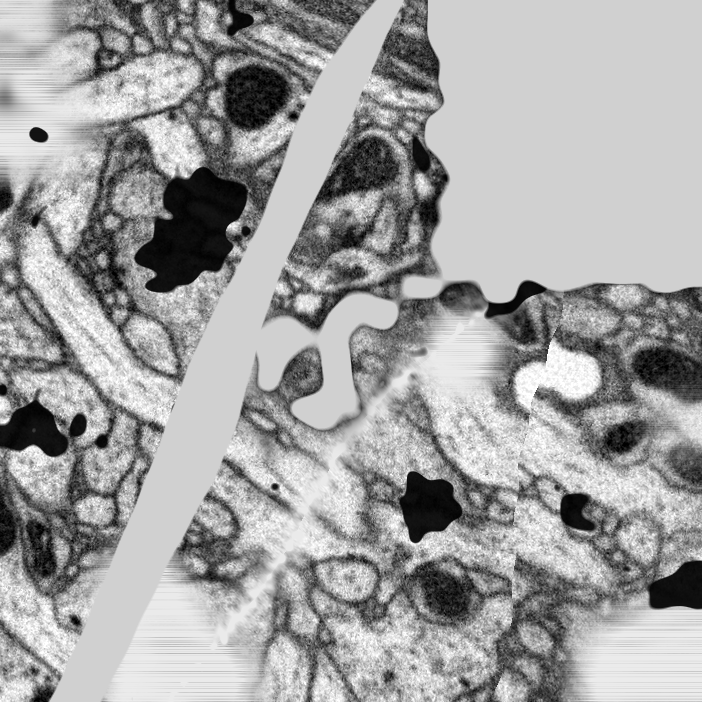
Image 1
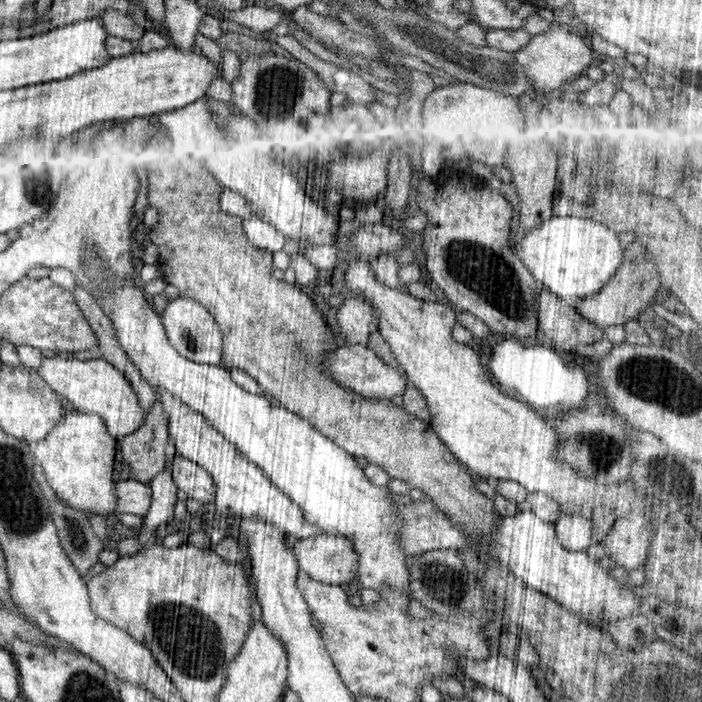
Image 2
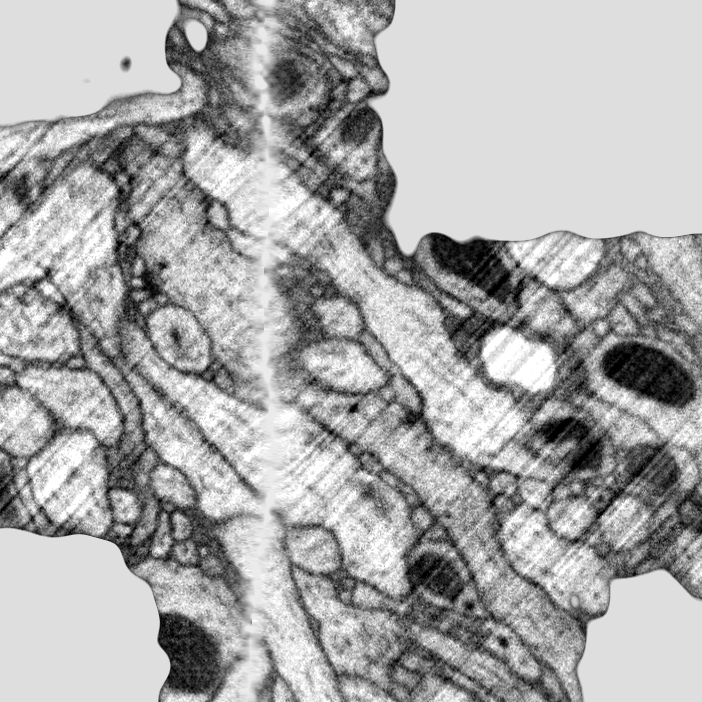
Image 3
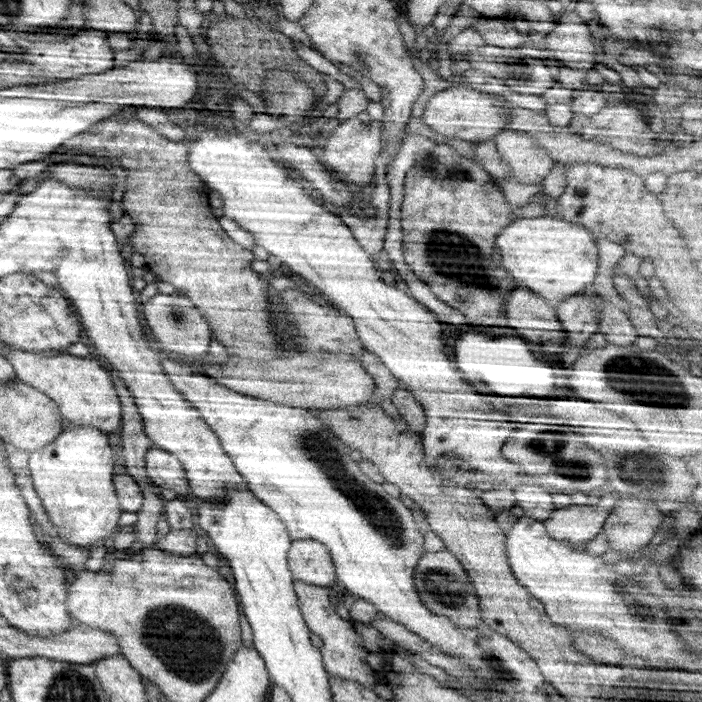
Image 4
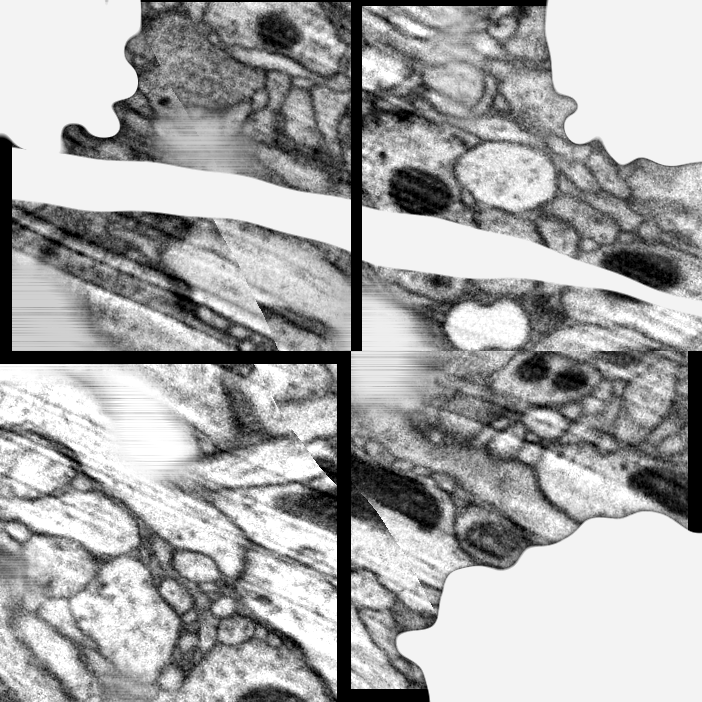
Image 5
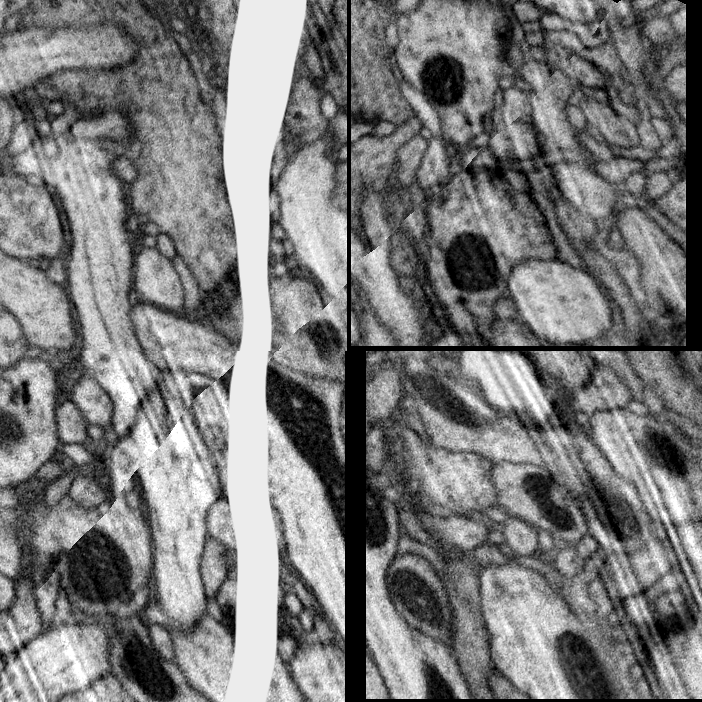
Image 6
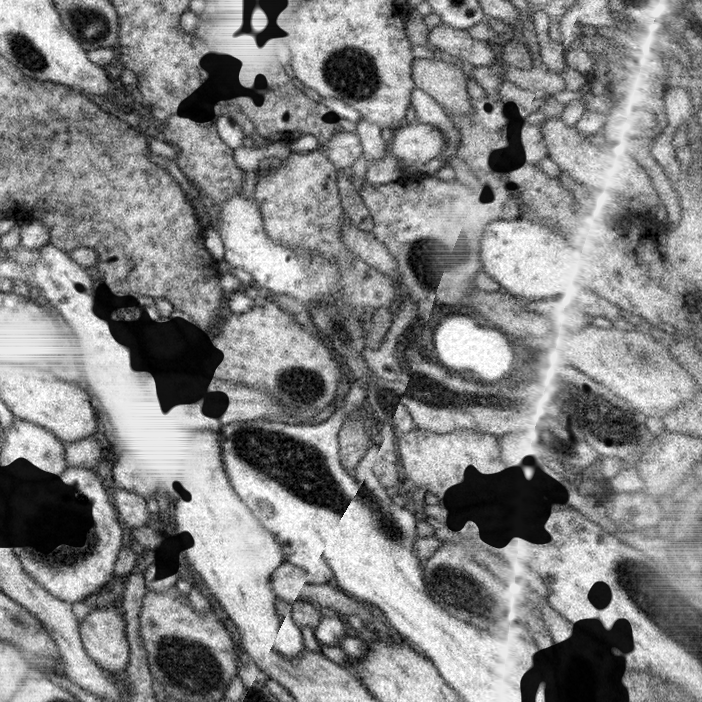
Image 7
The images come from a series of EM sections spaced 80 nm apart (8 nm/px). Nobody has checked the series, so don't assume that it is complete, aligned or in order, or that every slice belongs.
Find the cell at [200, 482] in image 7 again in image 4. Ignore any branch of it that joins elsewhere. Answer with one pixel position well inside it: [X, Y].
[253, 540]

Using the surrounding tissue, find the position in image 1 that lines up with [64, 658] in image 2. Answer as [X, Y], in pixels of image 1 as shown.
[26, 668]

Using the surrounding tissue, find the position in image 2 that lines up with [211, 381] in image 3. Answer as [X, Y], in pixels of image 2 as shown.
[223, 370]

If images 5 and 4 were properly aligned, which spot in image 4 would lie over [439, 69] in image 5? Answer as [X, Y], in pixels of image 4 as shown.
[510, 132]

